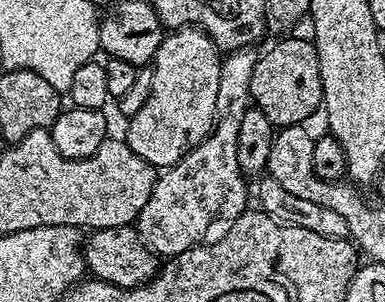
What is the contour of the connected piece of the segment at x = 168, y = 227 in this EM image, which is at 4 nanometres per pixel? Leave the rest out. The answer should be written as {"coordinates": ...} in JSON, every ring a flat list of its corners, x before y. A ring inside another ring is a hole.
{"coordinates":[[255,47,232,49,221,60,221,79,217,79,217,107,215,123,207,138,196,149,186,153,176,165,164,169,156,176,153,195,149,195,149,203,140,211,137,218,139,238,146,243,160,258,170,259,181,255,181,251,189,251,200,244,210,231,211,225,218,221,230,223,238,219,248,208,247,185,241,167,237,163,237,134,241,132,241,119,245,119,245,111,252,108,251,80,253,67,257,67,260,50]]}

